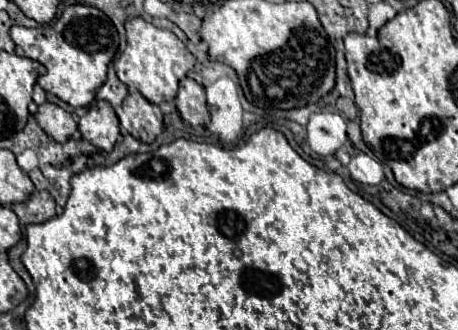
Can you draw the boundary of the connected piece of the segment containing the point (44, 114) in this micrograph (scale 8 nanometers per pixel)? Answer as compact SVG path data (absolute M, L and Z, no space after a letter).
M51 102L41 104L35 118L37 118L39 126L45 130L45 134L57 142L67 142L73 136L73 132L77 130L75 118Z

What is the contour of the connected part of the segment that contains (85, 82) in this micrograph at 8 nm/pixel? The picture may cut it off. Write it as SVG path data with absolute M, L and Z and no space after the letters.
M67 6L55 22L39 28L13 26L11 38L23 48L27 58L41 62L47 68L47 74L39 76L37 84L75 108L89 106L95 100L97 88L105 82L107 66L119 46L115 26L99 8L93 6Z

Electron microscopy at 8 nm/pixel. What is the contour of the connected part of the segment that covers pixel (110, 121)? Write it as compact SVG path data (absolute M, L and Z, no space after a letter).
M95 100L87 114L79 118L79 132L93 146L111 152L119 138L119 118L105 100Z

